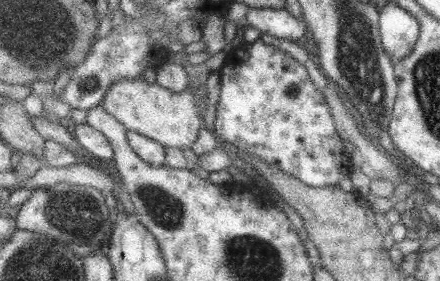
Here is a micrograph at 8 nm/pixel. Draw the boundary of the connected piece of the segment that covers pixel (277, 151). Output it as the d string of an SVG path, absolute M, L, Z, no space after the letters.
M251 37L246 44L230 49L227 52L226 60L218 72L221 87L219 88L219 101L216 106L216 116L213 124L215 127L215 134L221 136L223 140L226 140L239 150L251 154L254 158L259 158L268 164L274 164L282 172L305 182L308 186L325 187L337 185L342 178L346 178L346 176L349 177L350 174L352 174L352 171L355 169L353 166L352 155L346 153L346 148L344 148L344 138L342 138L341 133L337 131L337 123L336 120L334 120L333 111L332 108L330 108L329 101L325 96L325 93L322 93L322 91L316 88L316 84L312 82L312 78L310 78L310 74L308 74L306 66L302 65L302 62L298 62L298 60L292 58L289 53L277 48L276 43L268 46L268 44L264 44L264 42Z

